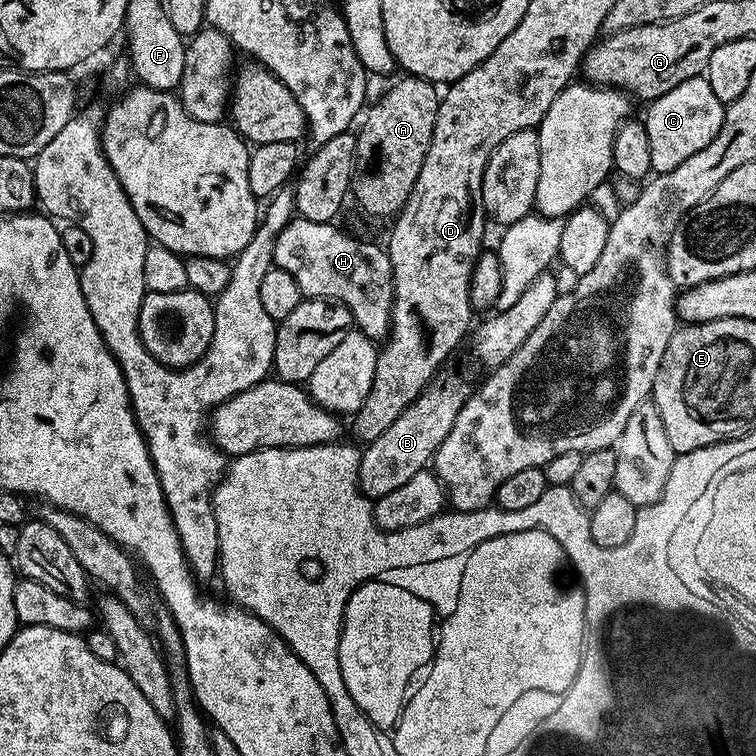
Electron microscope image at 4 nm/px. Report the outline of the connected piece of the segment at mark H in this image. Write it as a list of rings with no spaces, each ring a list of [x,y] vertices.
[[[294,218],[284,227],[282,234],[278,234],[272,263],[275,267],[286,270],[286,274],[290,274],[290,278],[298,282],[301,297],[334,300],[337,304],[344,304],[352,311],[355,327],[363,335],[369,336],[373,342],[383,341],[390,332],[394,298],[392,267],[388,253],[381,245],[379,248],[368,240],[359,240],[358,237],[351,236],[350,233],[336,227],[335,223],[323,224]]]

